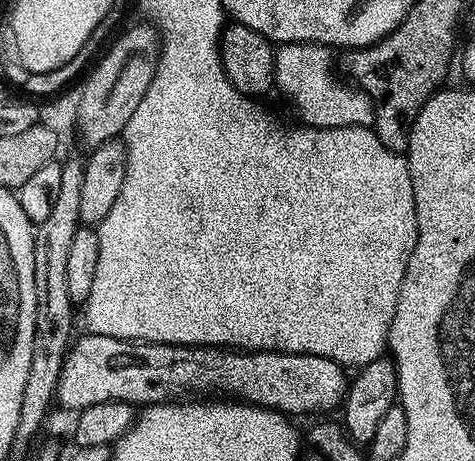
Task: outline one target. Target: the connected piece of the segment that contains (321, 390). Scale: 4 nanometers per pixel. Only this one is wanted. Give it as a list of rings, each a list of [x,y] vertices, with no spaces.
[[[102,334],[83,335],[77,335],[72,340],[56,383],[55,403],[69,408],[72,414],[78,414],[83,408],[98,406],[98,402],[121,400],[124,404],[147,406],[176,402],[181,398],[208,398],[219,394],[245,404],[256,404],[259,408],[275,408],[289,418],[297,418],[308,416],[311,412],[332,414],[328,412],[335,408],[337,411],[343,405],[344,394],[350,383],[349,377],[344,377],[345,369],[341,365],[335,364],[330,358],[309,352],[249,352],[215,346],[146,344],[139,340],[119,340]]]

